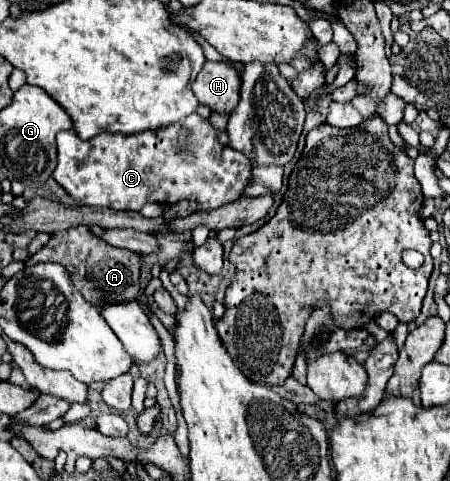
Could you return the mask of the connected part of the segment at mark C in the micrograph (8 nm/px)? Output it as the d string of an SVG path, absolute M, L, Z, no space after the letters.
M191 115L187 119L195 119L195 127L187 123L171 125L171 129L157 129L157 133L137 133L133 137L109 137L103 133L101 137L93 137L89 141L81 141L75 131L61 131L57 135L57 167L53 179L79 203L87 207L107 207L113 211L141 211L141 207L149 201L155 203L177 203L181 199L197 201L199 211L221 207L241 197L253 165L245 161L243 153L231 149L227 133L215 131L209 121Z

